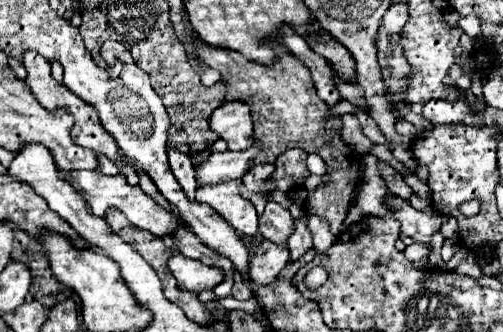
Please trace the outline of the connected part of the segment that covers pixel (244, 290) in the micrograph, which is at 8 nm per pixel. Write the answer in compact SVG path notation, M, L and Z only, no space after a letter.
M237 270L233 274L233 280L235 280L235 284L233 284L233 298L237 298L237 300L249 300L253 296L253 292L243 284L241 274Z

